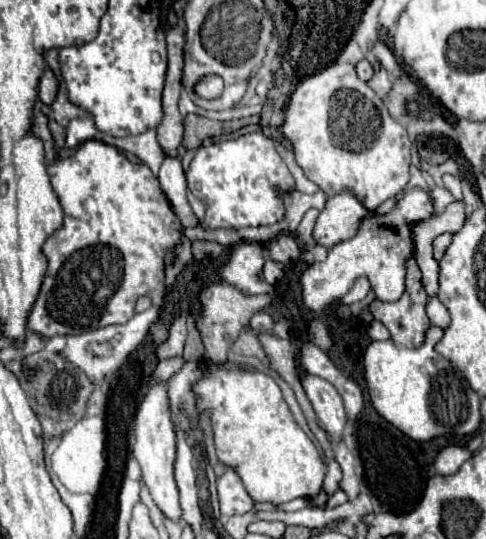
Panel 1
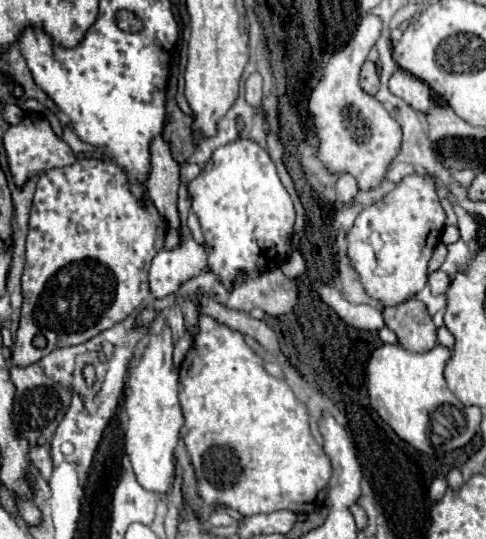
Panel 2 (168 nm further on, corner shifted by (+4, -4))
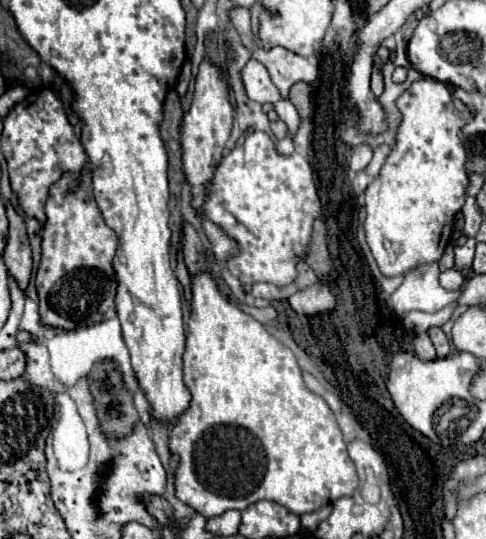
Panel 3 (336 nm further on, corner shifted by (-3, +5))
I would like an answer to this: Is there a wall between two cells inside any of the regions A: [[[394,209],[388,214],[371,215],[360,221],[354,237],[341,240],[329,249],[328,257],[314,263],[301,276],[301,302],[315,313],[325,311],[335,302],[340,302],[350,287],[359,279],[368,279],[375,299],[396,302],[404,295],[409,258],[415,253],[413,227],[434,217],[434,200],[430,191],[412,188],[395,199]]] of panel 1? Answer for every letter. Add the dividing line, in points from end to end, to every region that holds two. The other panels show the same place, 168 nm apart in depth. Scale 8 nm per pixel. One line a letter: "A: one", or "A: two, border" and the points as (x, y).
A: one

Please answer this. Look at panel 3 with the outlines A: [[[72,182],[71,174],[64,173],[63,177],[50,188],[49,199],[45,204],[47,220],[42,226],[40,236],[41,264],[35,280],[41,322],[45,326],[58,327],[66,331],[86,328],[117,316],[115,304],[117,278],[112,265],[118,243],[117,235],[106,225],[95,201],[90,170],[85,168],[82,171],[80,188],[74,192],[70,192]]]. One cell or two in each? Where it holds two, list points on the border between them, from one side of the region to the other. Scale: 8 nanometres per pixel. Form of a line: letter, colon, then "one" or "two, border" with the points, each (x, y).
A: one

